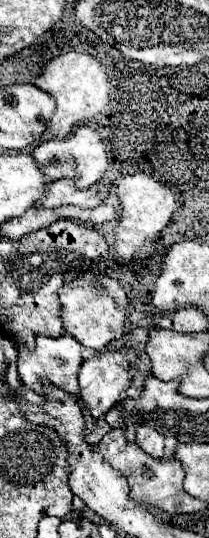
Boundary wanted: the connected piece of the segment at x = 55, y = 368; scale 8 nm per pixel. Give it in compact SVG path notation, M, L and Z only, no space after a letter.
M38 336L38 342L36 342L36 348L34 352L26 346L22 346L18 350L18 374L20 374L20 380L24 386L28 386L30 390L42 390L44 386L40 386L40 382L48 380L52 382L54 386L62 388L64 392L72 394L76 398L76 390L78 390L78 382L76 382L76 374L80 370L80 364L82 364L82 346L74 340L74 338L68 338L66 336L58 336L58 338L50 338L50 336Z

